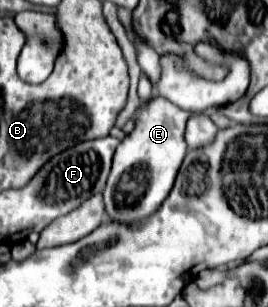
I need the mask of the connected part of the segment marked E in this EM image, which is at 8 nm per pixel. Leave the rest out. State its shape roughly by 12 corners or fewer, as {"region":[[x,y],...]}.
{"region":[[153,97],[117,147],[105,213],[161,207],[187,153],[189,111]]}

